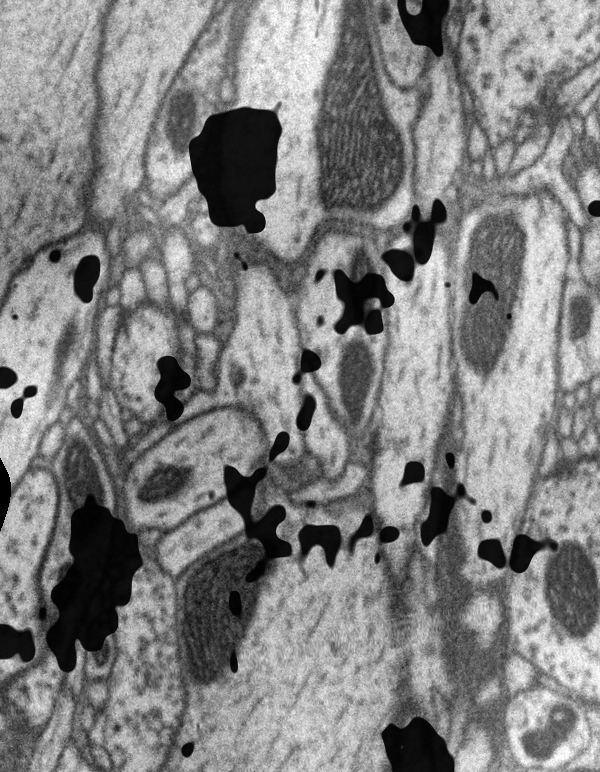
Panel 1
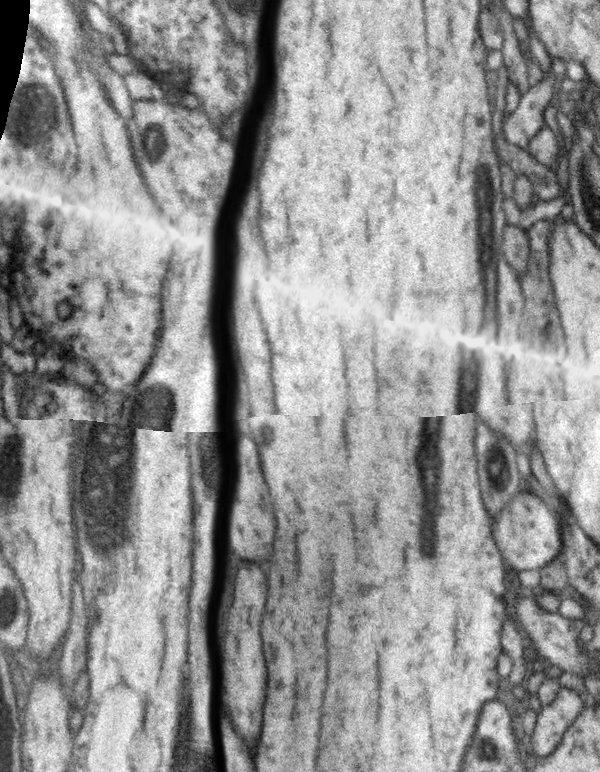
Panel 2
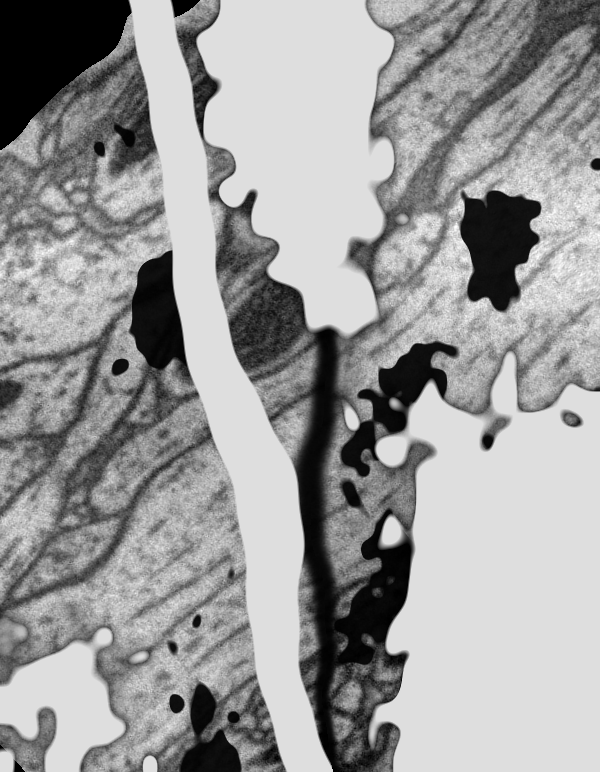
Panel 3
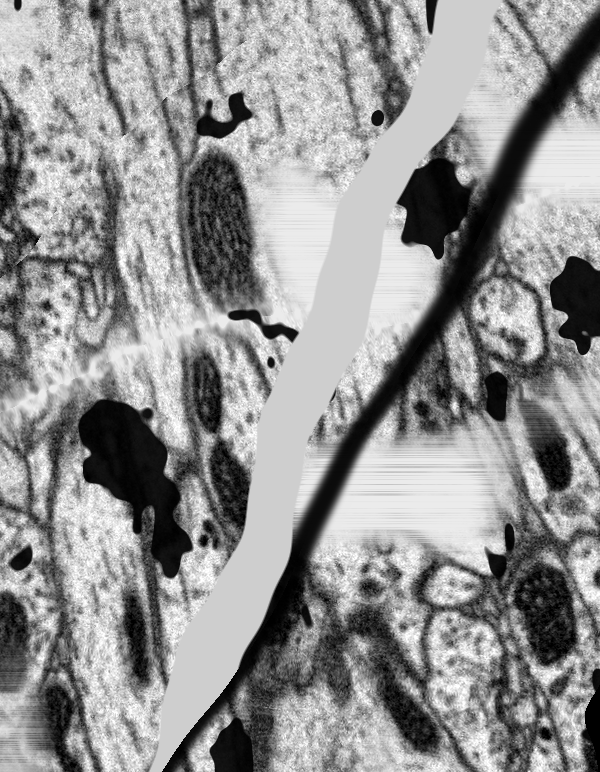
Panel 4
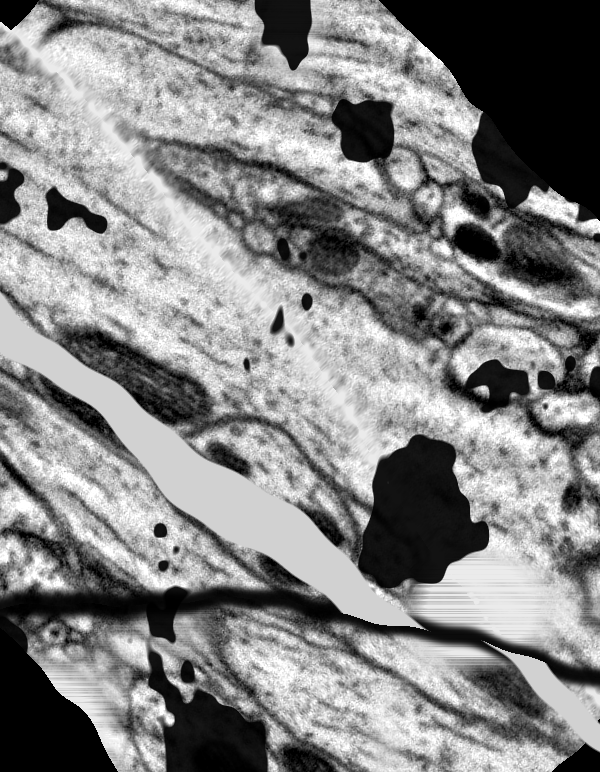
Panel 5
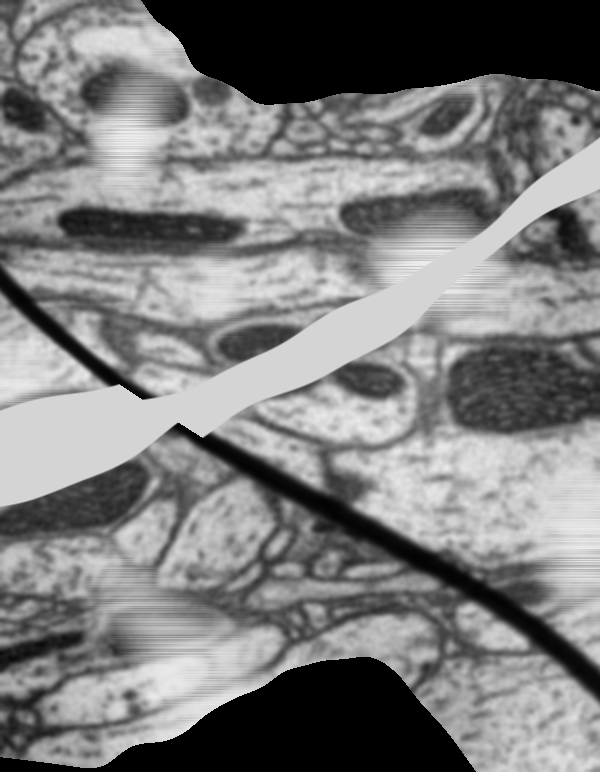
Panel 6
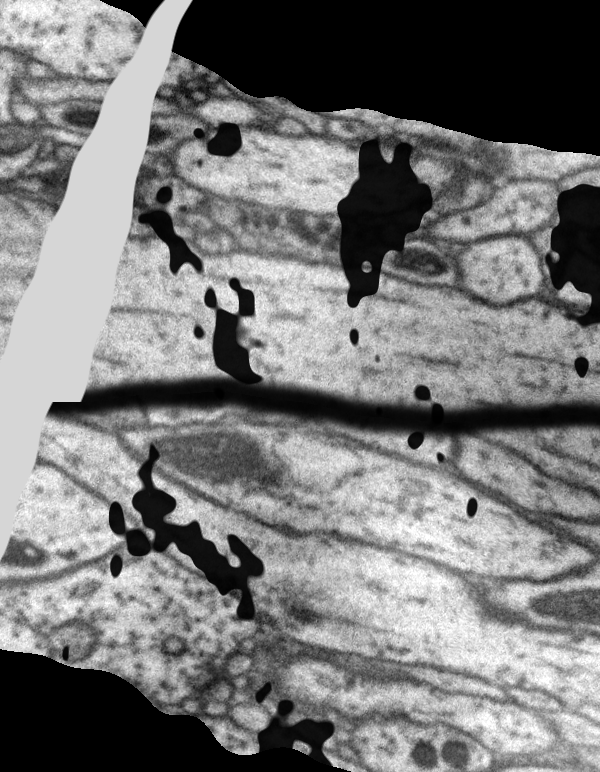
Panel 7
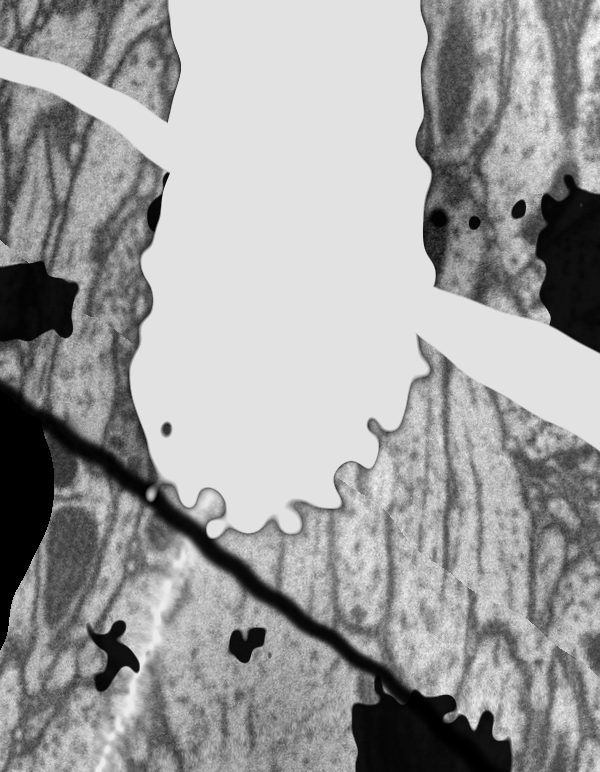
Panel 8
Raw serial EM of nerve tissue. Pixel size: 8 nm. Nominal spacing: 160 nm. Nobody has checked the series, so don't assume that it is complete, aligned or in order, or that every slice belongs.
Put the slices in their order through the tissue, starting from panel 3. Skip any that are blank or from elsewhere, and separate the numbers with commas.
3, 2, 7, 8, 5, 4, 6, 1

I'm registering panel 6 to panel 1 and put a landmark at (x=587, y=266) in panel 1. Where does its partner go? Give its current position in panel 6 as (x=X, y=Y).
(x=473, y=107)

